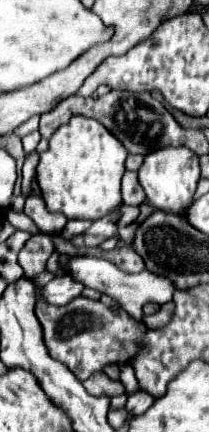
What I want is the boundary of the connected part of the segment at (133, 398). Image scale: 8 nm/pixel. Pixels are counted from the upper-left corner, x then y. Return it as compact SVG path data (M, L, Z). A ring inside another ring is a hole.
M137 390L133 392L131 396L127 396L127 404L125 404L125 410L133 416L137 414L143 414L145 410L149 410L149 406L155 402L155 398L143 390Z

